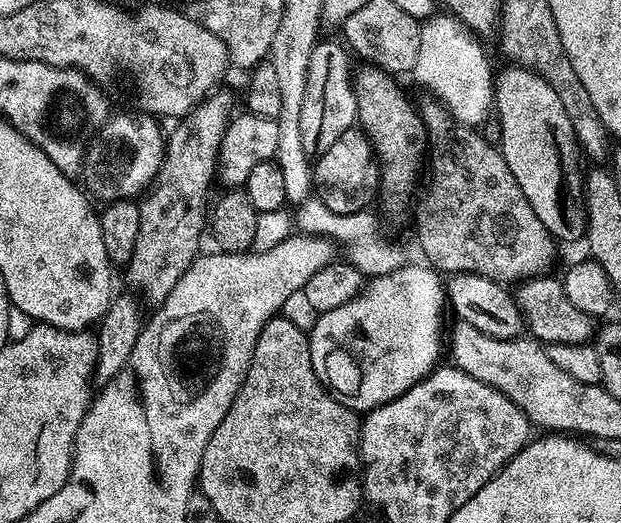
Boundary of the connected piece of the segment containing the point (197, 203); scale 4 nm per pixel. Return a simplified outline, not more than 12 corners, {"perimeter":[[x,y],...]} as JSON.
{"perimeter":[[211,92],[165,137],[130,284],[160,306],[198,259],[234,100]]}

